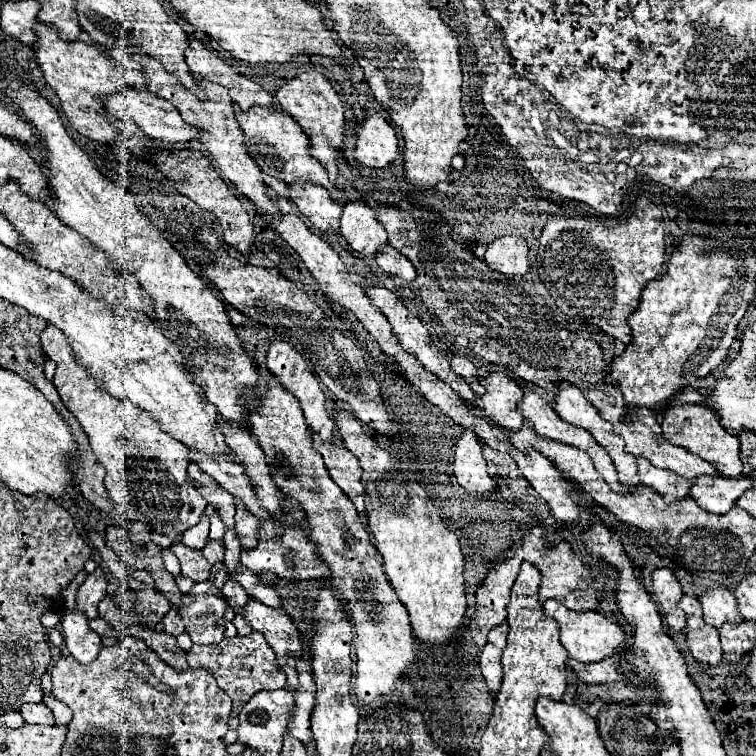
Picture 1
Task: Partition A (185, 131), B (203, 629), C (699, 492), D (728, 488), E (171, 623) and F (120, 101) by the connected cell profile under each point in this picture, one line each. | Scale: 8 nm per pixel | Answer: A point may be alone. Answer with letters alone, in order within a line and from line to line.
A F
B
C D
E

